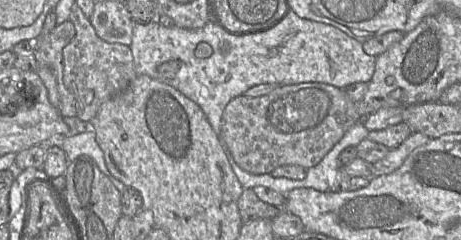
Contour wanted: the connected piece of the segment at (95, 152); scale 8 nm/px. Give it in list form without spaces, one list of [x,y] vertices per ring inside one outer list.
[[[92,129],[76,135],[64,137],[54,143],[58,143],[61,149],[65,152],[68,164],[82,155],[91,157],[96,162],[100,171],[109,178],[112,184],[122,194],[123,190],[125,189],[125,185],[112,176],[107,169],[103,151],[96,142],[95,134]]]

